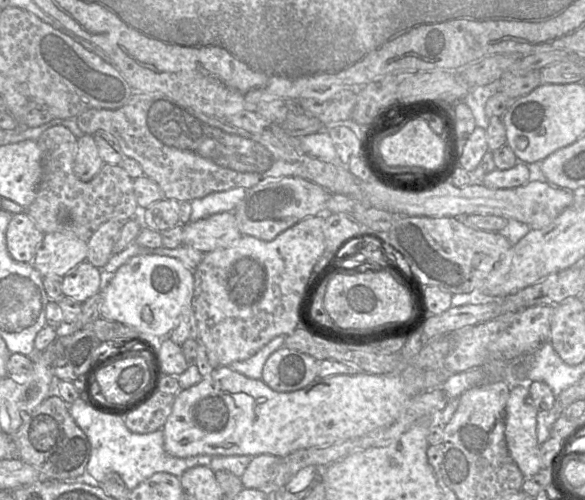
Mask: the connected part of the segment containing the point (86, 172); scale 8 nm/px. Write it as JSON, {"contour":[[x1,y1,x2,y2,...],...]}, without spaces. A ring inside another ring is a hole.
{"contour":[[84,134,77,139,74,173,83,182,91,181,101,170,104,162,99,155,92,135]]}

